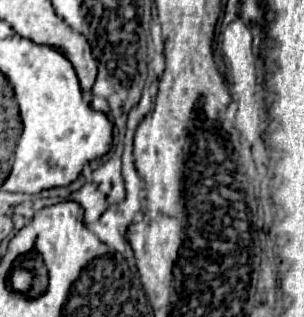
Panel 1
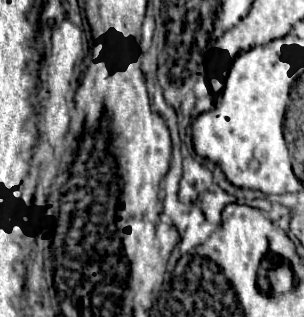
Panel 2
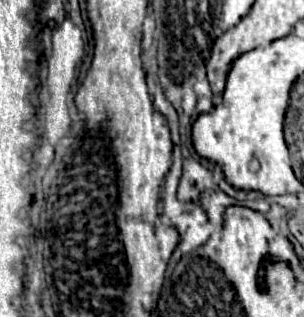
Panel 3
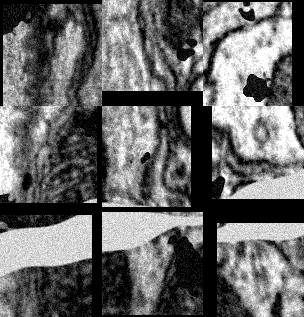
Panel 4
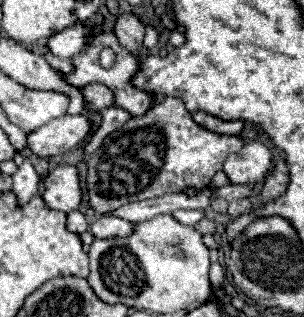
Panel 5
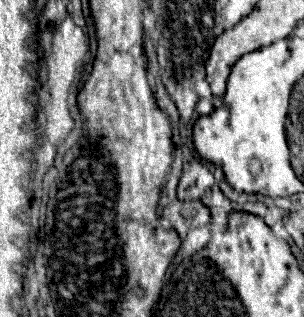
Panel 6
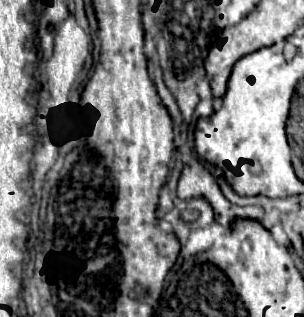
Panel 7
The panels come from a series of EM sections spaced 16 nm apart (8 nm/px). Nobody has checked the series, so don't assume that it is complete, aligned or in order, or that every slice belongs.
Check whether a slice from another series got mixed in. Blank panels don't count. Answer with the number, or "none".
5

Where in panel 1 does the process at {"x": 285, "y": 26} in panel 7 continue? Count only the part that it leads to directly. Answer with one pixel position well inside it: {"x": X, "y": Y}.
{"x": 28, "y": 10}

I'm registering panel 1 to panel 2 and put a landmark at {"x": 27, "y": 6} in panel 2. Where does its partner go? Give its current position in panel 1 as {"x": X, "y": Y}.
{"x": 276, "y": 6}

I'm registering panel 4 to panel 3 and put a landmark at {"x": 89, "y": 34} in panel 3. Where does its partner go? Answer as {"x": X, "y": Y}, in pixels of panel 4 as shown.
{"x": 90, "y": 27}

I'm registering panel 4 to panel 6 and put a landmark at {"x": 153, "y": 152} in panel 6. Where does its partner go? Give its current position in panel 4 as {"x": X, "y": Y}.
{"x": 140, "y": 133}

